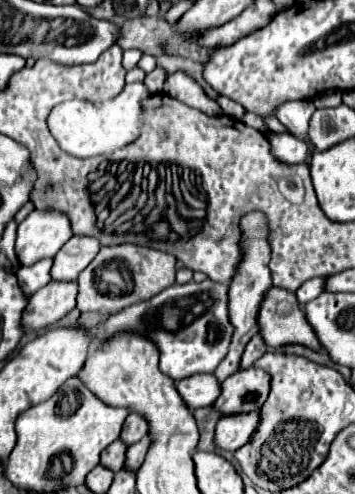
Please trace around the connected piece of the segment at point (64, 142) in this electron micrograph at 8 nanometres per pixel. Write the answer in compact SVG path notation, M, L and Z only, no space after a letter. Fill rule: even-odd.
M143 82L137 84L127 84L125 90L115 96L113 100L105 102L89 102L89 100L69 100L51 110L47 116L47 126L61 150L65 150L71 156L77 158L91 158L91 156L101 156L113 150L121 150L129 144L133 144L141 136L141 126L145 120L145 110L143 110L143 100L149 98L149 90ZM79 116L97 116L97 122L79 120Z

